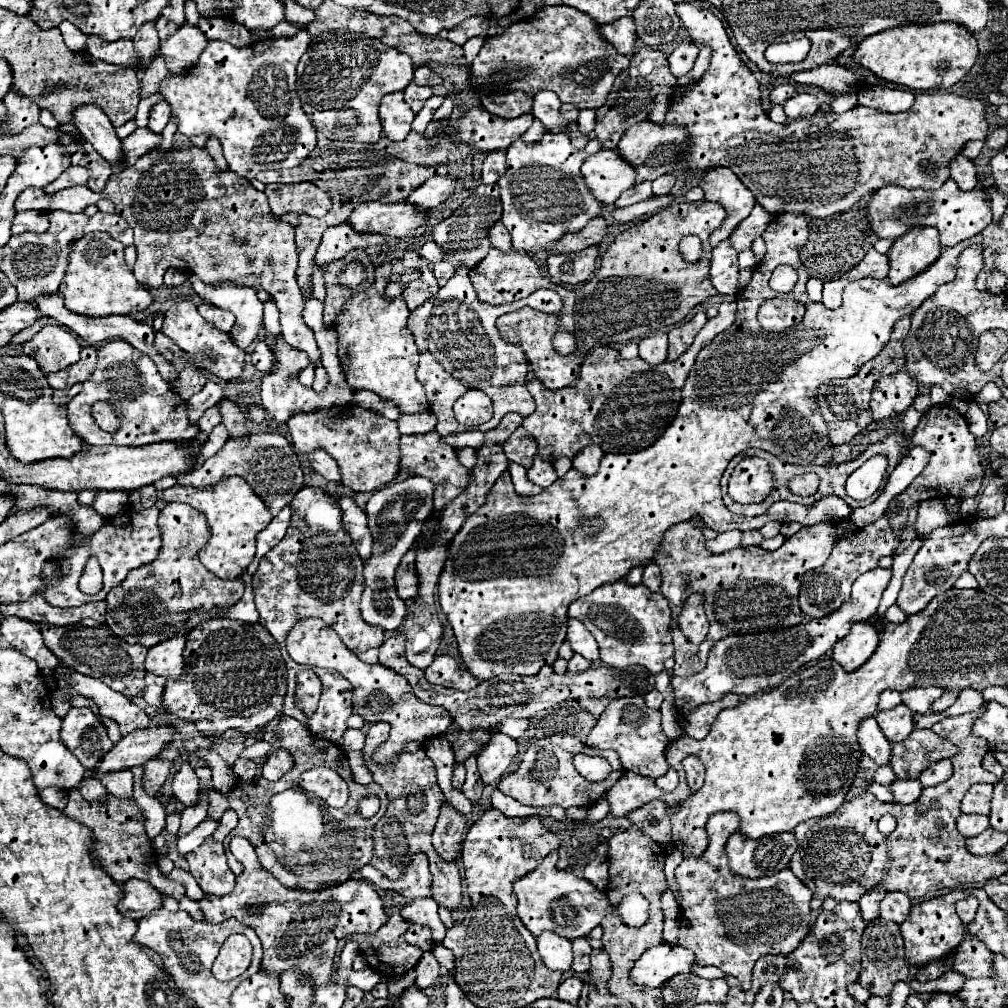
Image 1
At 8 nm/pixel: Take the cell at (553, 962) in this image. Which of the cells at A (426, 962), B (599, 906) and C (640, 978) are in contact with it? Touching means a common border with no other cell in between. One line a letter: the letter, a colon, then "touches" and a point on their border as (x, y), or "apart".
A: apart
B: touches (555, 933)
C: apart

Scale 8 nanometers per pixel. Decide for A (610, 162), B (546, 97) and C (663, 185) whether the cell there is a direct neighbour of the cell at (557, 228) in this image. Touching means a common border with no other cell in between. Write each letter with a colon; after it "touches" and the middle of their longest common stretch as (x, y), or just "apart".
A: touches (584, 179)
B: touches (555, 132)
C: apart

